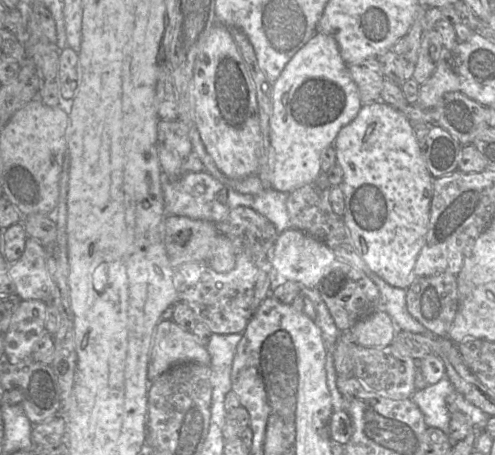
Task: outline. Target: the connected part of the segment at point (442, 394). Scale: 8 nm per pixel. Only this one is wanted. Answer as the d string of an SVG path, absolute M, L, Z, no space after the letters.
M444 376L437 383L416 390L410 399L421 410L427 427L438 428L448 435L450 412L446 398L454 392L453 385Z

